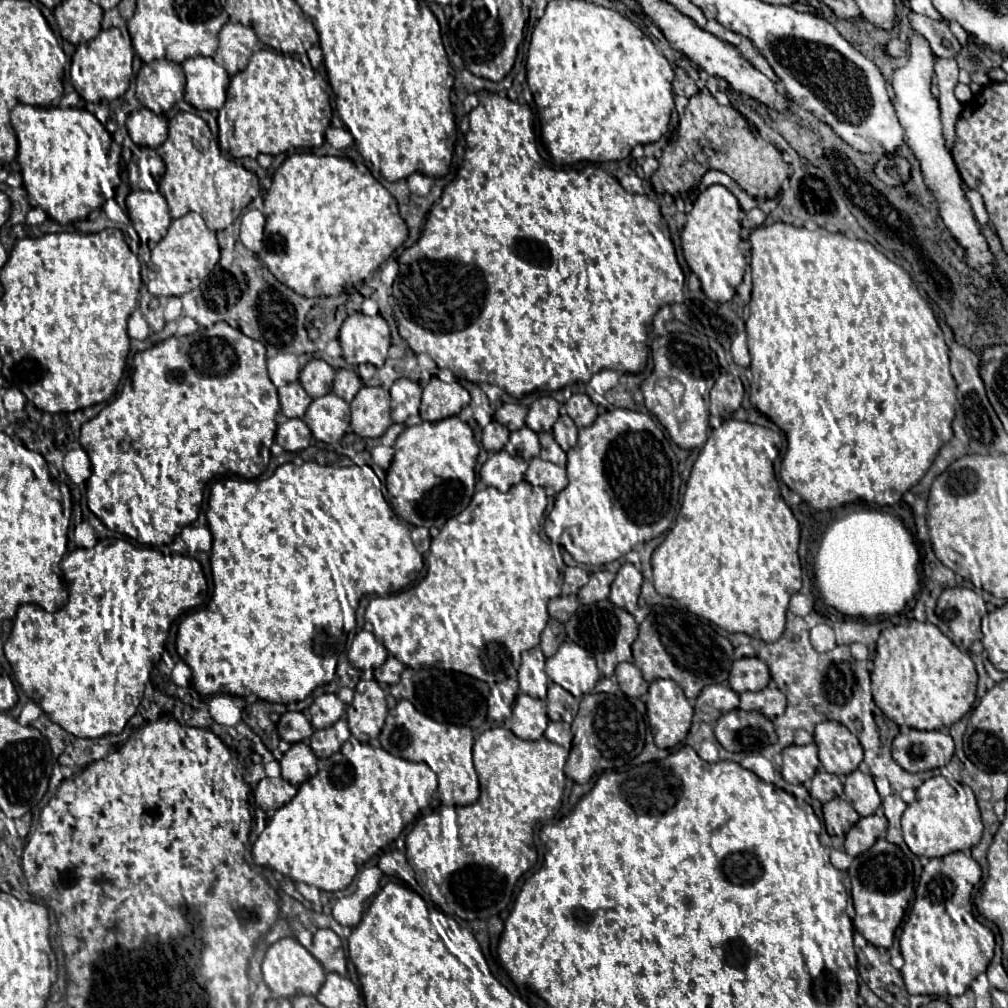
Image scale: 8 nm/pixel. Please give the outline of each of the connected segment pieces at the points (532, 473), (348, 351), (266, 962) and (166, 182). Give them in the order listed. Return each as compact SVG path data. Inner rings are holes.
M533 458L529 462L529 468L525 472L525 480L533 486L553 488L555 492L561 492L567 486L567 474L565 468L559 468L553 462L545 462L541 458Z
M355 312L345 318L339 342L343 348L343 358L351 364L369 362L373 366L383 366L387 360L387 350L391 346L389 326L383 316L365 316Z
M281 938L271 944L263 958L263 978L273 998L291 998L297 994L317 994L325 982L323 966L297 942L297 938Z
M179 112L169 120L169 138L157 148L157 154L163 158L167 168L159 182L159 192L169 204L171 218L181 218L194 210L205 218L209 230L225 230L260 193L257 174L223 158L209 126L193 112Z

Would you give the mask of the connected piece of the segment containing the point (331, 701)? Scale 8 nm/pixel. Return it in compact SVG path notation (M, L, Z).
M321 694L309 708L313 728L333 726L345 712L345 704L335 694Z

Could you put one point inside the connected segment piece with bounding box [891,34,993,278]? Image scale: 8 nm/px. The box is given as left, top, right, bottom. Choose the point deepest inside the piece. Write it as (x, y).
(918, 111)

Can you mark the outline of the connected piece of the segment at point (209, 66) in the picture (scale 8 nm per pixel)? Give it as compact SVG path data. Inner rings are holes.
M197 56L197 58L187 58L183 62L183 70L185 70L185 78L187 78L185 100L191 106L195 106L197 110L219 110L225 104L229 74L221 64L217 64L213 58Z

